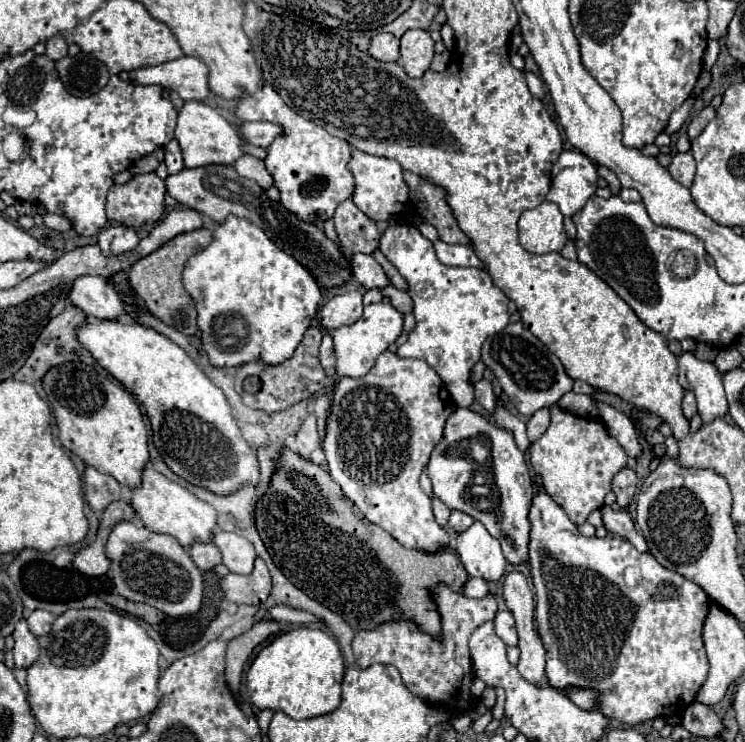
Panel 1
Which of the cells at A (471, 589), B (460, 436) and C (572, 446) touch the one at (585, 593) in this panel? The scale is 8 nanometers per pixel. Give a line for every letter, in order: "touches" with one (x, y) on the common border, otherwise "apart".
A: apart
B: touches (530, 528)
C: touches (561, 507)

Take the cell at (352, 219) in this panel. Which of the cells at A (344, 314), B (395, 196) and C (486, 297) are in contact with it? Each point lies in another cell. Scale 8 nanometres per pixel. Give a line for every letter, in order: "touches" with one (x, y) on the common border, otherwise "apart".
A: apart
B: touches (362, 211)
C: touches (379, 241)

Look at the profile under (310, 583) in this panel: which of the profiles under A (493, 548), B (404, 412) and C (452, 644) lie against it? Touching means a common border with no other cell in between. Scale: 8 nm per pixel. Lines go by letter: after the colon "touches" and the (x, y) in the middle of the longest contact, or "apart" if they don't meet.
A: touches (461, 560)
B: touches (378, 524)
C: touches (414, 619)

